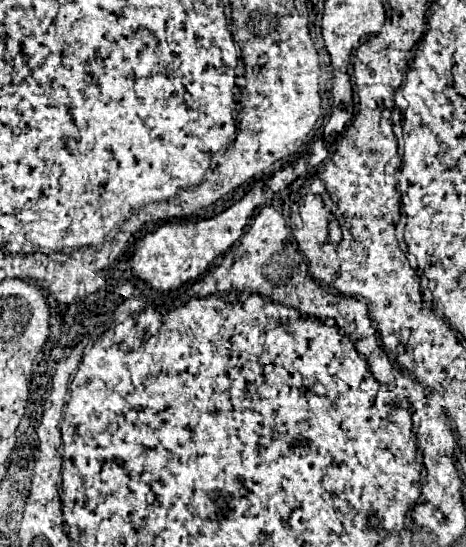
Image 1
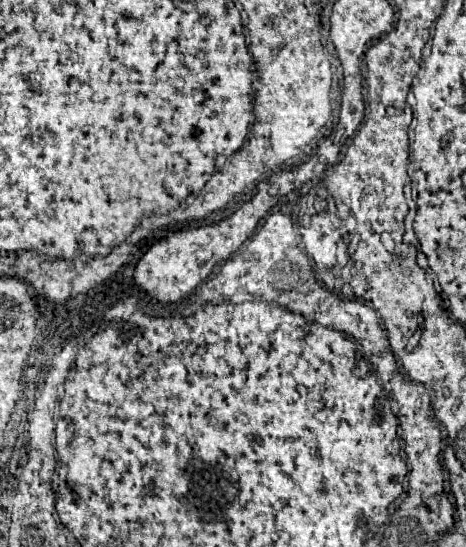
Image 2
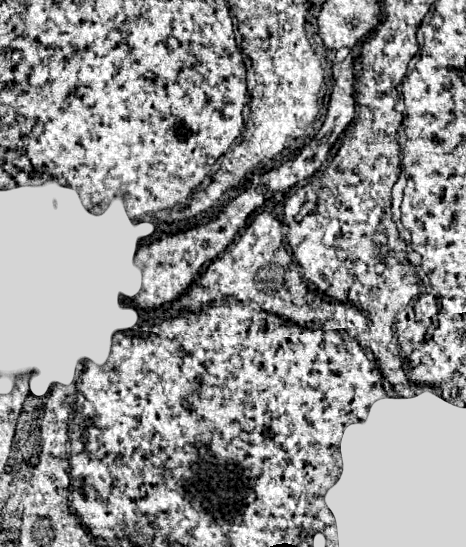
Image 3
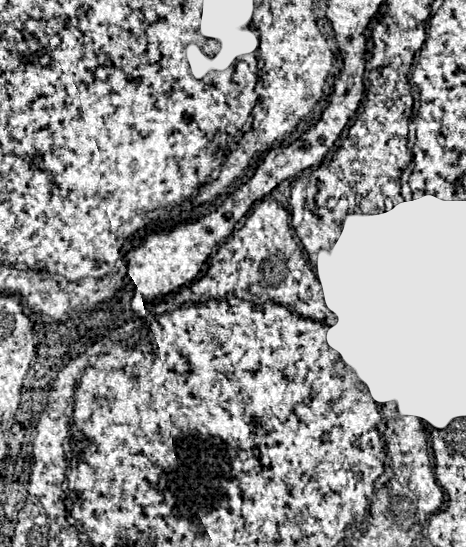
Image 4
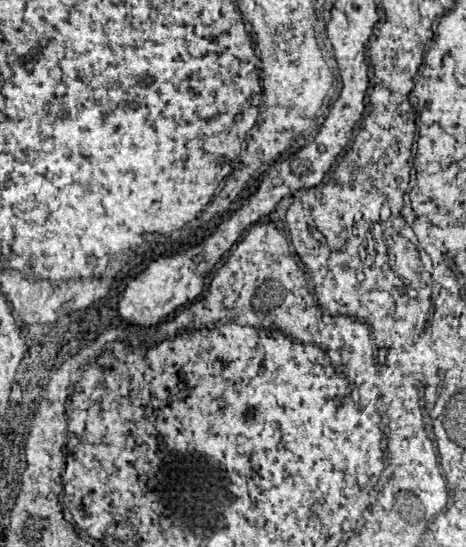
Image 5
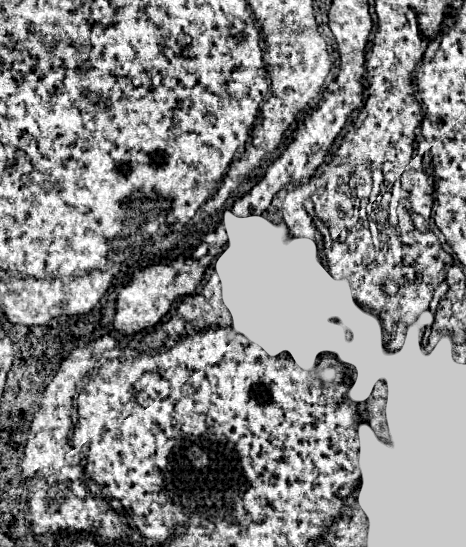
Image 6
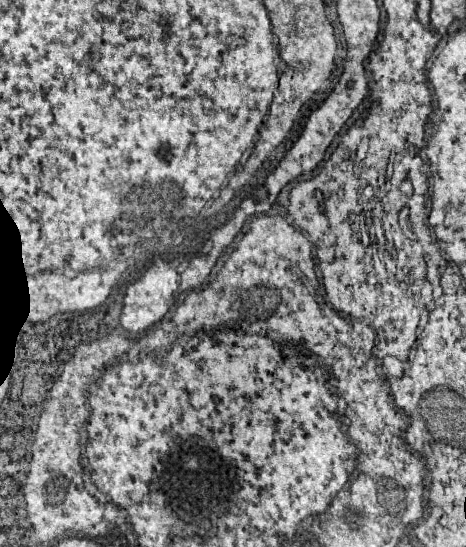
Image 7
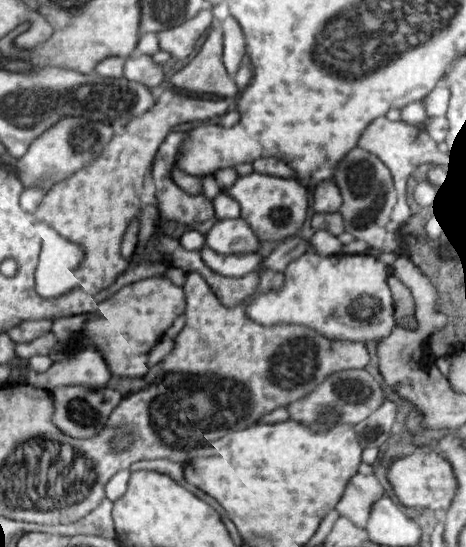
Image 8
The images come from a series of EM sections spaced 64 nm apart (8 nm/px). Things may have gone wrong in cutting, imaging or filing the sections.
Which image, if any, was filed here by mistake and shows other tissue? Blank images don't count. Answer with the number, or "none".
8

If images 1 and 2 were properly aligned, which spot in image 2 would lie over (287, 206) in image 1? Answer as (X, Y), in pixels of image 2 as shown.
(296, 209)

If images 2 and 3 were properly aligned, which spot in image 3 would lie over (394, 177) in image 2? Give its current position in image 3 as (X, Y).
(383, 178)

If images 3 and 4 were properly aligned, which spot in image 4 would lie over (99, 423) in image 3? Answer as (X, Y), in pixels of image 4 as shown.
(92, 436)

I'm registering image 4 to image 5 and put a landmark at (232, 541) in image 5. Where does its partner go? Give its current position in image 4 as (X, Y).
(233, 518)

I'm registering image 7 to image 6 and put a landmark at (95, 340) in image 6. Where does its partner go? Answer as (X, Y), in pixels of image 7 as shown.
(102, 334)

